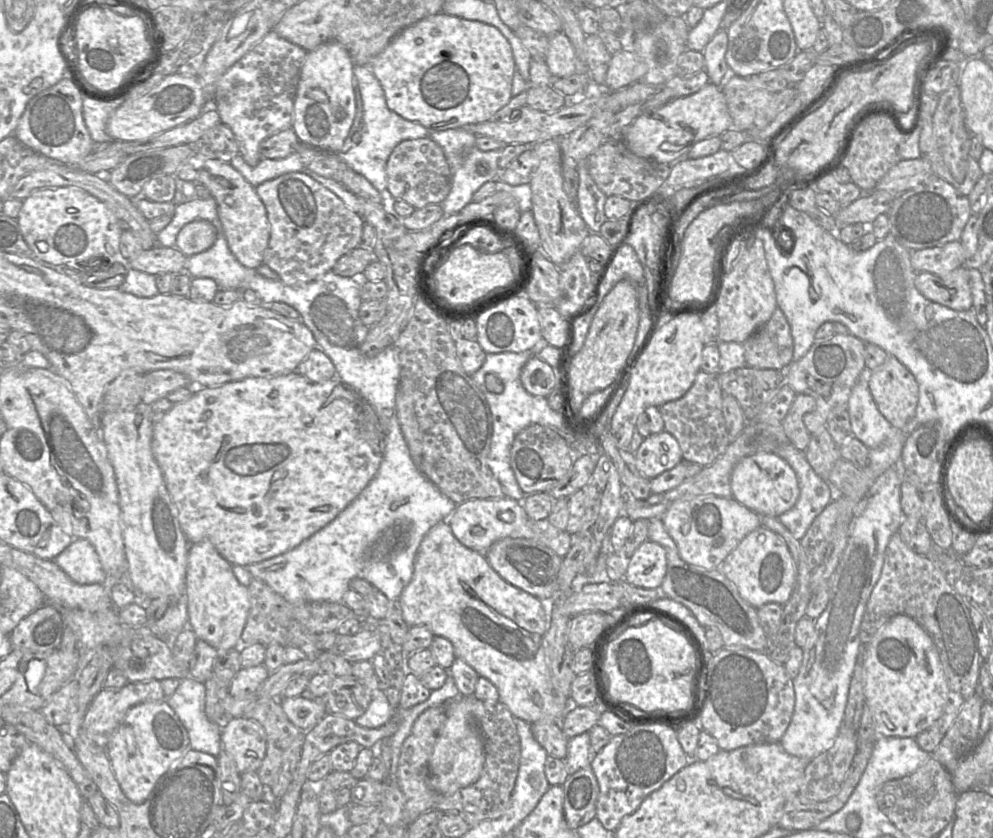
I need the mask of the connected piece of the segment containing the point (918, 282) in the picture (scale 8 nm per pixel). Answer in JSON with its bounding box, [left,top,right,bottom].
[915,266,973,311]

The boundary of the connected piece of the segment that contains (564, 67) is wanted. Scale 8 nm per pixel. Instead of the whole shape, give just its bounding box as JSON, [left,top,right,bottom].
[546,31,577,77]

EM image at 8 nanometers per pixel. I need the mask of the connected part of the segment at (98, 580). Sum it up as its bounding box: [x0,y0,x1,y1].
[54,538,107,584]

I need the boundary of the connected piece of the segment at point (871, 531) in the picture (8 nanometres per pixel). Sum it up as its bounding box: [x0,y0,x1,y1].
[779,458,906,761]

